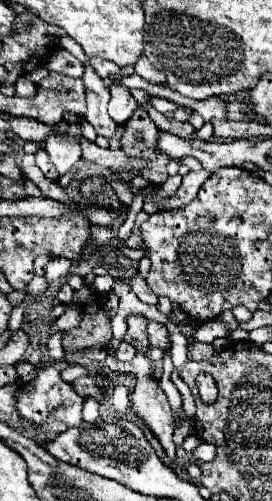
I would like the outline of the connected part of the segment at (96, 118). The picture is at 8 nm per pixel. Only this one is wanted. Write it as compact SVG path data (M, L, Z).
M91 66L85 68L83 74L83 82L87 88L87 112L85 112L85 120L95 128L97 134L101 136L115 136L117 132L117 124L111 120L111 116L107 114L107 102L109 102L109 88L105 86L105 82L95 74L95 70Z

